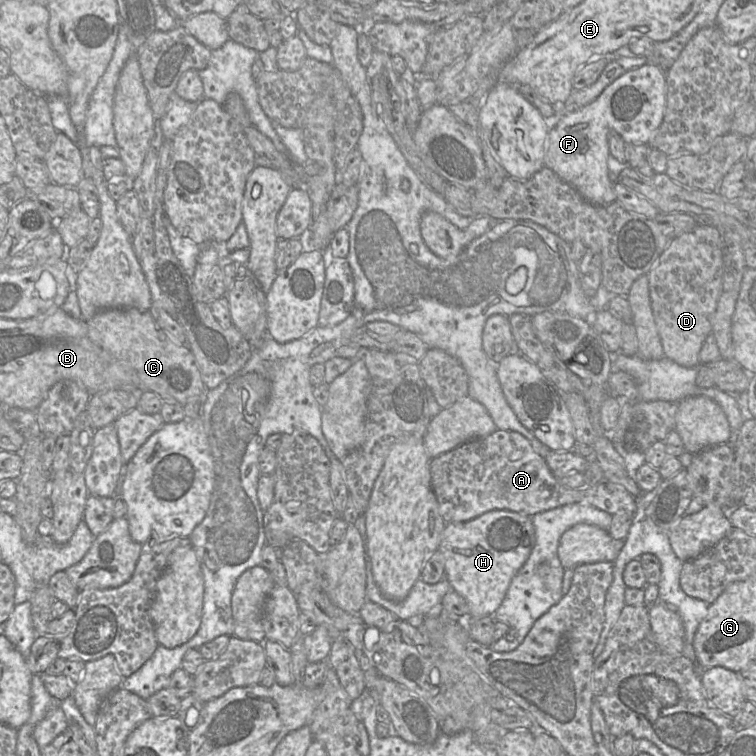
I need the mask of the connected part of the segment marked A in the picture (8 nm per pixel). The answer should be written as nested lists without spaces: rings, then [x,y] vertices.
[[[497,429],[493,433],[467,441],[430,461],[431,484],[446,523],[467,522],[492,510],[509,510],[532,517],[537,513],[572,503],[591,505],[613,515],[618,511],[637,513],[636,498],[622,485],[606,480],[594,486],[570,489],[559,483],[545,458],[534,451],[531,443],[516,431]]]

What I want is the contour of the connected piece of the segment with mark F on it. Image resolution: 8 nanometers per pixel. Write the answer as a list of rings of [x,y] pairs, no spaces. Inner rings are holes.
[[[646,63],[625,72],[591,103],[550,121],[544,165],[573,186],[590,204],[606,206],[615,202],[608,169],[608,135],[615,131],[626,143],[647,144],[663,121],[666,96],[666,71],[659,66]]]

